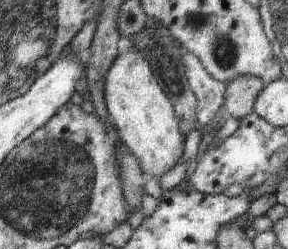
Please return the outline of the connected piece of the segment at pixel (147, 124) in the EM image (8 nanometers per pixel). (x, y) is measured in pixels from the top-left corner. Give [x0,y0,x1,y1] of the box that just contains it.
[103,47,190,178]

